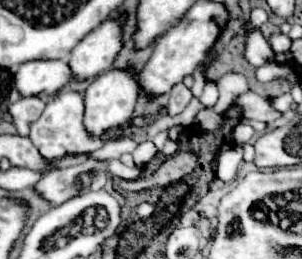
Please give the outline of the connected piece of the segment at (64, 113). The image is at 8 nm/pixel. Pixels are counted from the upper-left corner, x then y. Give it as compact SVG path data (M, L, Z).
M69 90L65 94L59 92L47 102L41 118L37 122L33 122L33 132L29 136L33 146L39 150L39 154L43 158L51 160L51 158L63 158L69 154L89 154L93 150L99 150L105 144L103 140L91 140L87 136L85 126L81 124L83 108L85 108L83 106L83 92L73 92L73 90Z

